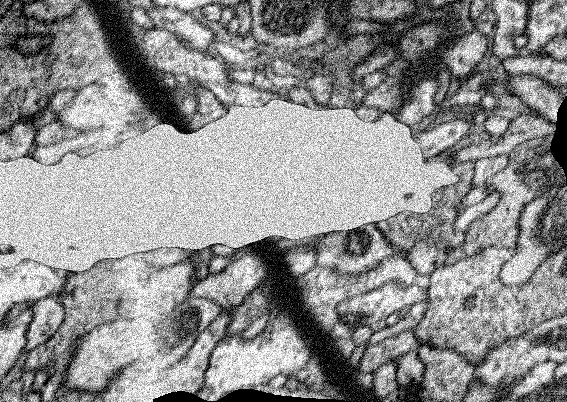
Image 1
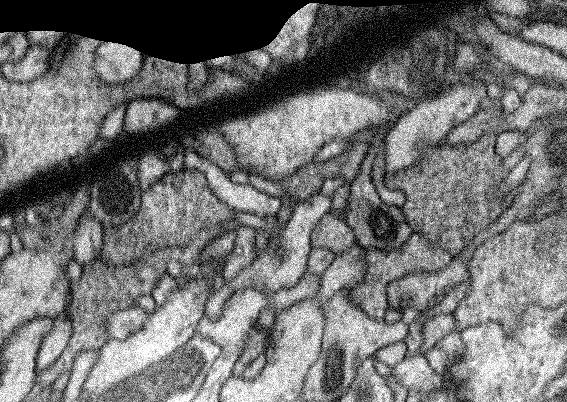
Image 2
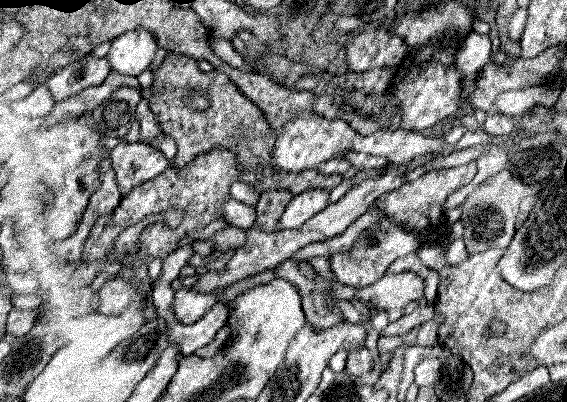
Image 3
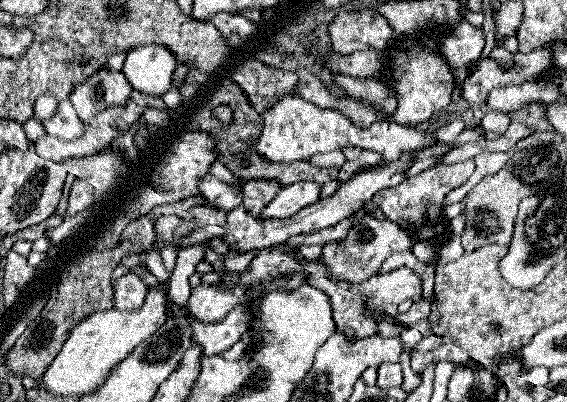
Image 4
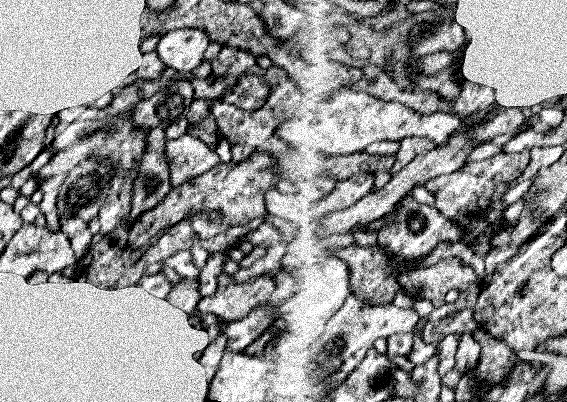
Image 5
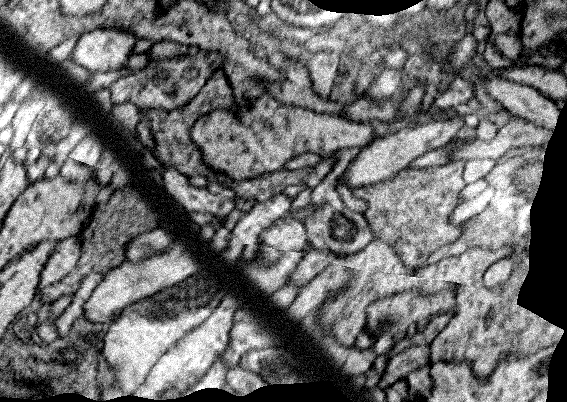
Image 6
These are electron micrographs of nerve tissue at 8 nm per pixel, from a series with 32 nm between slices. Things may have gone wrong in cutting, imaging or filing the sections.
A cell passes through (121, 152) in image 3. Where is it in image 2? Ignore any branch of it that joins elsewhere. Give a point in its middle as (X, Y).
(152, 164)

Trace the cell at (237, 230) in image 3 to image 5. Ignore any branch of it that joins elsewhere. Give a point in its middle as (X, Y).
(266, 236)

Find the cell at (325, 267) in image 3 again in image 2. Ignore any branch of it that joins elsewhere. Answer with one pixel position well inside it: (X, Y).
(333, 232)

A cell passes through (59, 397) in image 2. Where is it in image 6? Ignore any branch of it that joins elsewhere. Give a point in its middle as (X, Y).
(48, 333)

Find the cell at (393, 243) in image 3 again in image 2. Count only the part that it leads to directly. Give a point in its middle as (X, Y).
(375, 226)

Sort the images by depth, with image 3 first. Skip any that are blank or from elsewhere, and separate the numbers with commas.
3, 4, 5, 1, 6, 2

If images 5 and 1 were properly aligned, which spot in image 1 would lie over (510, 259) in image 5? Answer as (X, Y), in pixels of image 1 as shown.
(456, 273)

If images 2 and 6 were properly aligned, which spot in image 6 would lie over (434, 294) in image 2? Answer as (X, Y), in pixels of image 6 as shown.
(415, 322)

